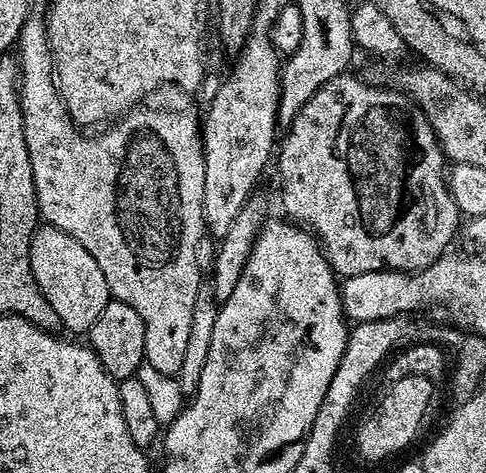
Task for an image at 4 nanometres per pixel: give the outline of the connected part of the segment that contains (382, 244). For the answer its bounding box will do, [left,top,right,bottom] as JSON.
[277,72,461,278]

